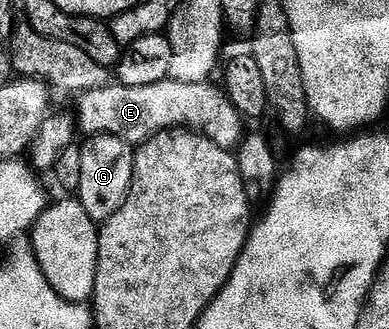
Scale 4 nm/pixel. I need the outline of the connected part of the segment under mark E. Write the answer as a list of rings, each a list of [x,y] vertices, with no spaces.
[[[175,82],[122,86],[106,84],[98,90],[87,90],[77,102],[77,118],[82,135],[110,134],[126,144],[140,144],[161,130],[185,127],[207,136],[219,148],[233,152],[247,133],[246,119],[231,104],[220,85],[208,82]]]

